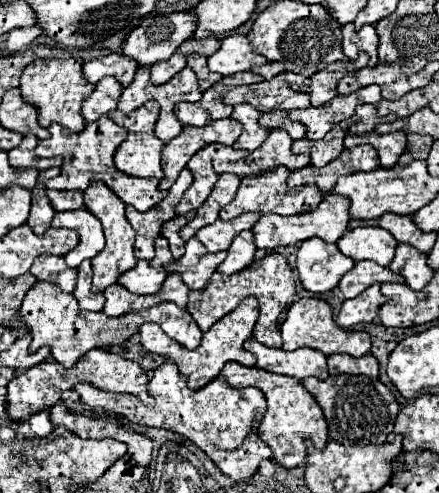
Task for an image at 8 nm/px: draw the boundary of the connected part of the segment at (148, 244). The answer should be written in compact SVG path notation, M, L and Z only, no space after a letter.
M182 169L176 183L170 187L168 195L154 205L154 209L138 213L134 207L126 205L126 219L136 231L136 243L134 243L134 255L136 259L152 259L154 257L154 239L160 235L160 227L164 221L172 219L174 207L182 199L182 193L192 185L192 173L190 169Z

